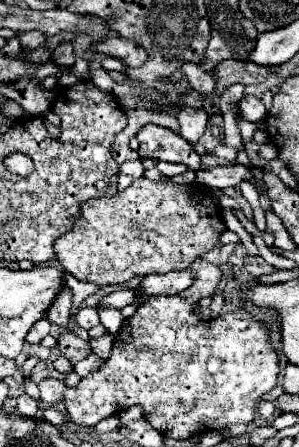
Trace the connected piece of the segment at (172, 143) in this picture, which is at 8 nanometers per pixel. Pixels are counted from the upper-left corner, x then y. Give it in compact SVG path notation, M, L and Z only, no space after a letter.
M146 124L136 134L140 142L140 156L142 158L156 158L166 162L178 162L188 166L190 170L200 168L200 156L196 154L194 146L190 142L184 142L180 134L172 132L170 128Z

